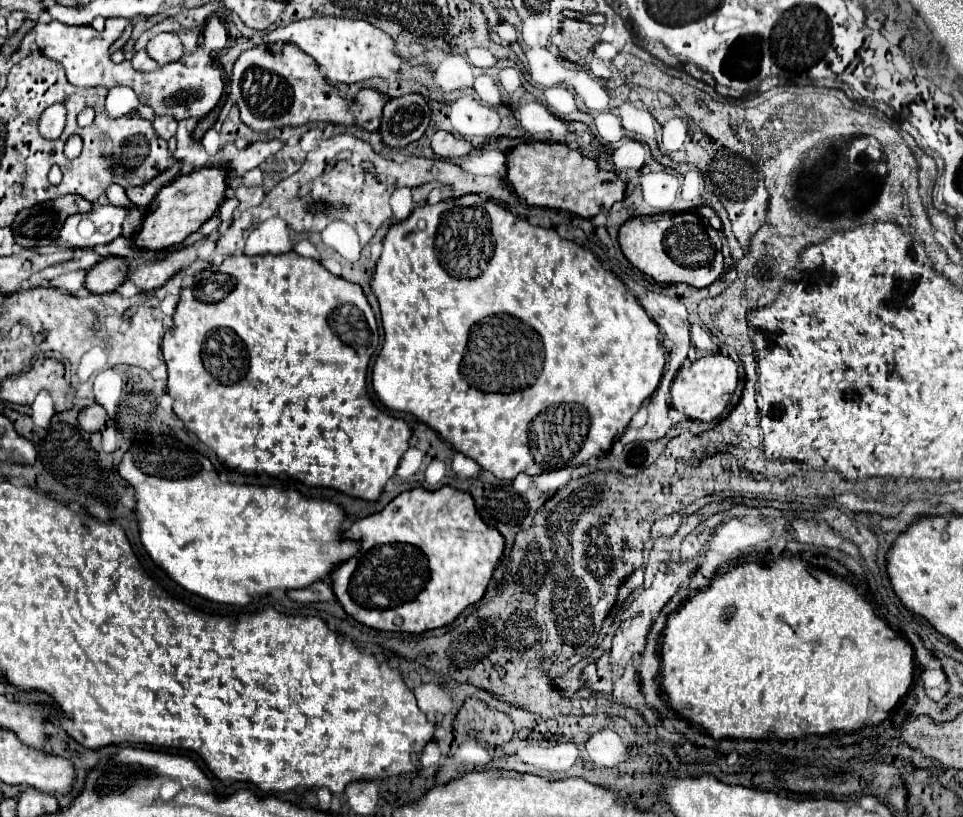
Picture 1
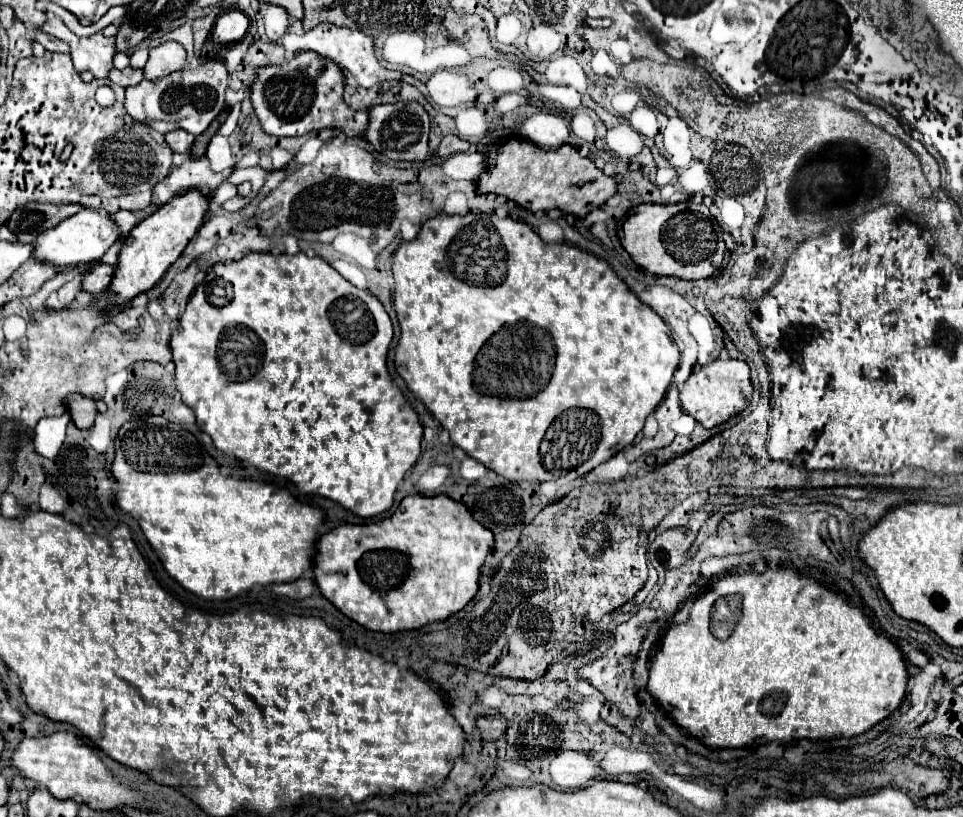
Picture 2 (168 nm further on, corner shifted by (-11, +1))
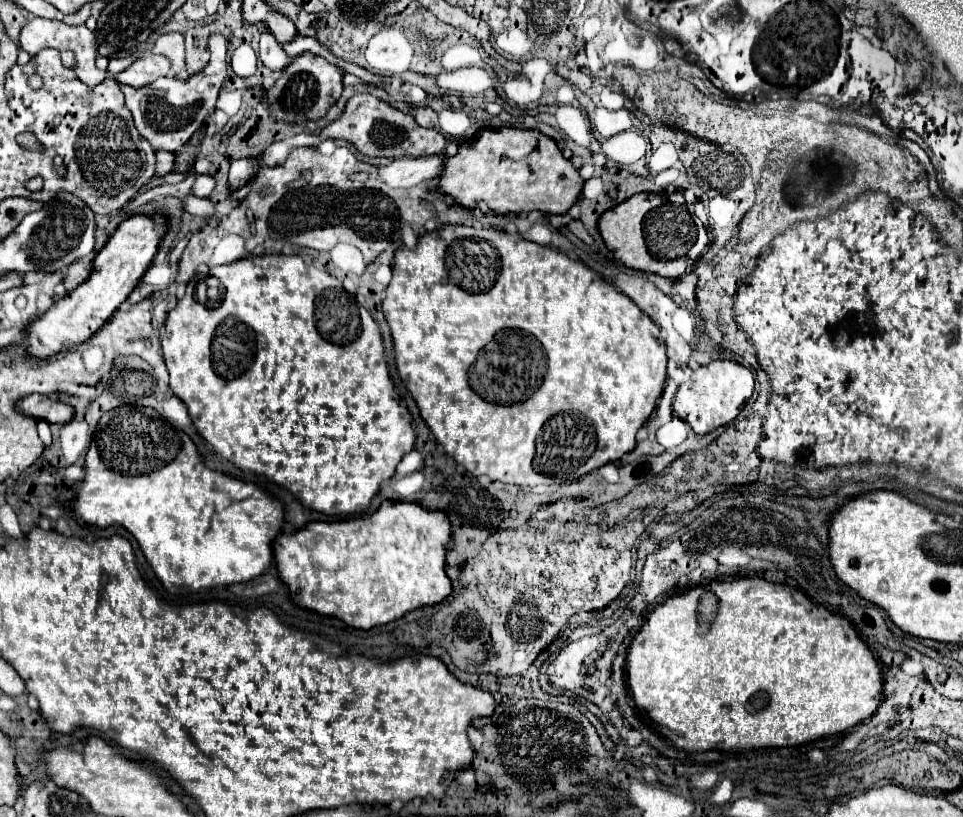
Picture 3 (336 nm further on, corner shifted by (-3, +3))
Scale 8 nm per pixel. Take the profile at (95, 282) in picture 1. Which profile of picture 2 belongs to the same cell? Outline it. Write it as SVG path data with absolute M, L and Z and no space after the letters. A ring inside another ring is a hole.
M97 263L89 269L89 273L83 277L83 285L81 289L87 291L87 293L101 293L109 287L111 283L111 275L113 275L113 267L111 265L103 265L103 263Z

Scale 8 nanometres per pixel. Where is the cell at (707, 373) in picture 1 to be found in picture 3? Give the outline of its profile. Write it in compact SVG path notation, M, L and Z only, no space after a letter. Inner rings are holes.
M717 359L717 361L711 361L709 365L701 365L699 369L695 369L691 377L679 385L675 393L673 413L683 421L687 421L695 433L705 435L733 421L745 407L751 393L753 393L751 371L735 359Z

